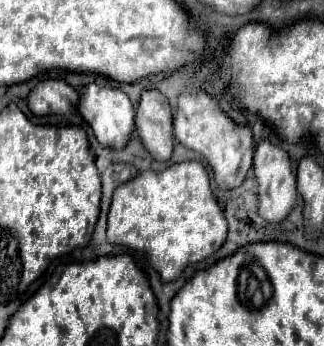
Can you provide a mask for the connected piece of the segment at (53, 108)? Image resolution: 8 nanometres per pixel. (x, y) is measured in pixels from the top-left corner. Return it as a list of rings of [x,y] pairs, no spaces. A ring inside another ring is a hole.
[[[62,79],[42,81],[28,97],[28,107],[34,115],[66,115],[76,111],[78,91]]]

